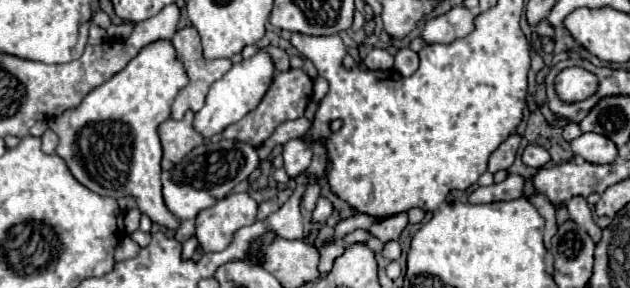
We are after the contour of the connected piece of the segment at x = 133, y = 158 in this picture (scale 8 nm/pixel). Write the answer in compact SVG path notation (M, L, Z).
M168 39L146 45L110 81L92 89L76 109L68 109L52 121L52 129L60 137L56 155L68 163L72 175L90 191L114 199L130 195L154 223L178 229L178 221L166 209L162 197L158 125L170 119L170 107L184 85L186 69L182 69L174 45Z

